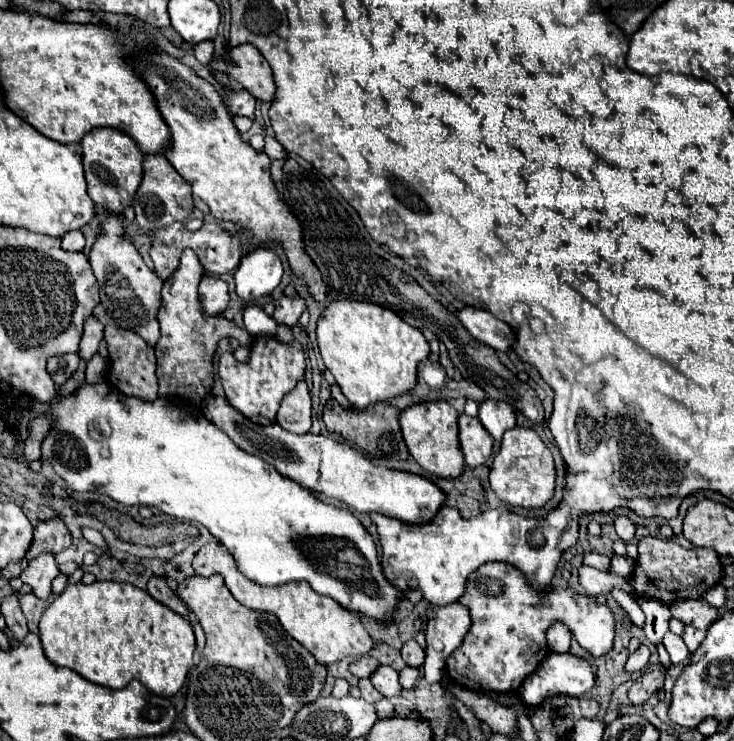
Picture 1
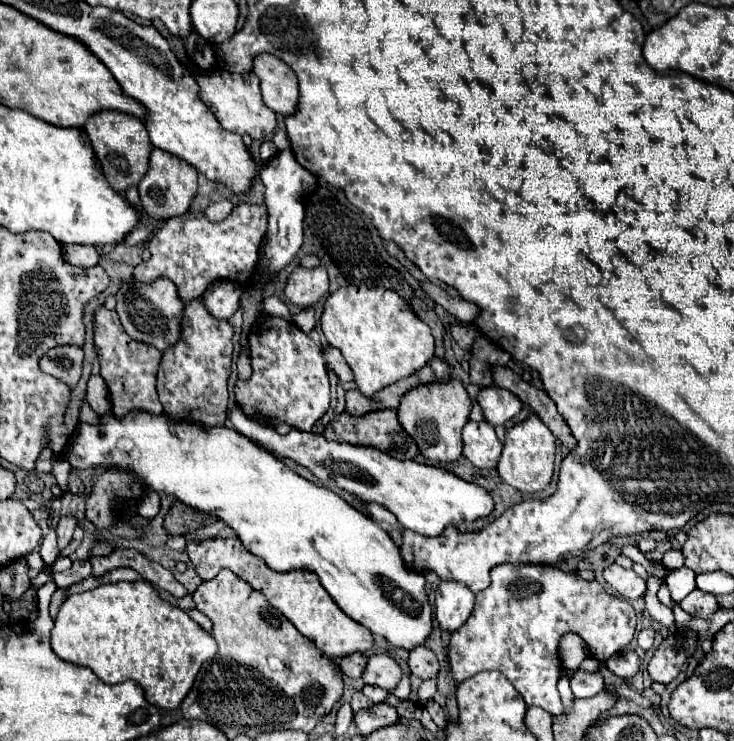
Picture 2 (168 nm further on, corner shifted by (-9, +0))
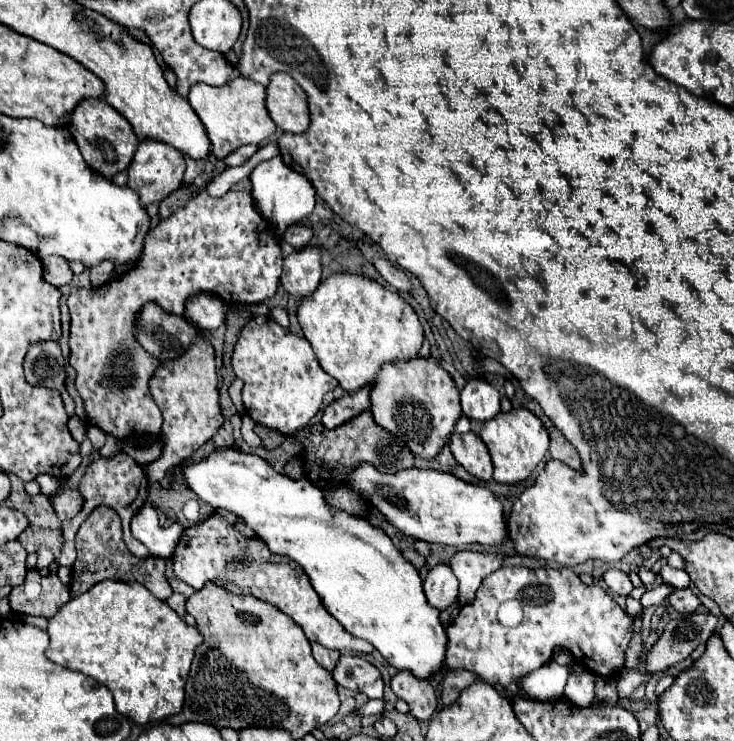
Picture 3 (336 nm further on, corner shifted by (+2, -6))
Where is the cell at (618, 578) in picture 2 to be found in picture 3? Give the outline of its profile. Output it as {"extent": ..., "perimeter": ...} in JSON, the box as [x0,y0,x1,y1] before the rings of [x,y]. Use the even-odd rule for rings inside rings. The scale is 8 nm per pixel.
{"extent":[604,568,634,596],"perimeter":[[[616,568],[608,570],[608,572],[604,574],[604,580],[606,580],[608,588],[610,588],[612,592],[620,594],[620,596],[628,596],[630,590],[634,588],[632,582],[630,582],[630,578],[628,578],[628,574],[622,572],[622,570],[616,570]]]}

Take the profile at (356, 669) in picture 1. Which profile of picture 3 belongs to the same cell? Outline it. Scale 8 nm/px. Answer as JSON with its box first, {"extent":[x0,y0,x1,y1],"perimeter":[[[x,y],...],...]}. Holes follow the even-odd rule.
{"extent":[312,642,340,672],"perimeter":[[[312,642],[312,656],[314,656],[314,660],[316,660],[320,666],[324,666],[324,668],[330,672],[330,670],[334,668],[334,664],[336,664],[340,652],[336,652],[336,650],[328,650],[328,648],[318,646],[316,642]]]}

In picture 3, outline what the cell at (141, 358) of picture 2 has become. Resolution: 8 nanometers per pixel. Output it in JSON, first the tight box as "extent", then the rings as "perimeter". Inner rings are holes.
{"extent":[66,190,284,440],"perimeter":[[[202,190],[200,194],[192,196],[184,206],[180,206],[172,216],[164,218],[158,222],[158,226],[154,226],[148,236],[146,236],[146,244],[144,244],[144,252],[136,264],[136,268],[128,270],[126,274],[122,274],[120,278],[112,278],[106,284],[102,284],[100,288],[74,288],[66,300],[68,308],[70,308],[70,318],[72,318],[72,326],[70,326],[70,366],[76,370],[76,390],[80,392],[80,398],[84,400],[84,408],[86,408],[86,420],[90,426],[96,426],[100,428],[102,432],[106,434],[112,434],[116,436],[118,440],[130,440],[130,438],[158,438],[160,436],[160,426],[162,426],[162,414],[160,414],[160,408],[156,406],[156,402],[152,402],[152,394],[148,394],[148,382],[152,378],[152,374],[156,372],[156,366],[160,366],[160,360],[158,358],[152,358],[152,354],[148,354],[138,342],[136,342],[136,318],[140,316],[140,310],[146,302],[156,302],[160,308],[164,308],[166,314],[176,314],[176,316],[182,316],[184,314],[184,304],[186,304],[186,298],[196,294],[196,292],[210,292],[210,294],[216,294],[218,298],[222,298],[224,302],[228,304],[260,304],[264,302],[266,298],[272,298],[278,290],[278,278],[282,274],[282,260],[284,260],[284,254],[282,254],[282,248],[280,248],[280,240],[276,236],[276,232],[272,230],[272,226],[268,226],[268,222],[264,222],[264,218],[260,218],[260,212],[256,210],[256,206],[252,204],[252,196],[246,192],[246,190],[230,190],[226,192],[222,198],[214,198],[210,196],[206,190]]]}

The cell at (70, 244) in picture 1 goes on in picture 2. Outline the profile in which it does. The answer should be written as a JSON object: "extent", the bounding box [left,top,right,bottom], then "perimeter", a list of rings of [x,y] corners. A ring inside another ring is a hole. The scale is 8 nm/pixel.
{"extent":[63,244,99,266],"perimeter":[[[65,244],[63,246],[65,260],[73,266],[95,266],[99,262],[99,254],[95,246],[83,246],[83,244]]]}

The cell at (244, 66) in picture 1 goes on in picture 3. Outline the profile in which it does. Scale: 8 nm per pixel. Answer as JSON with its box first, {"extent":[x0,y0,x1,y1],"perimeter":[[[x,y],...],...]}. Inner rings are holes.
{"extent":[266,72,310,134],"perimeter":[[[284,72],[272,74],[272,80],[268,84],[266,108],[278,128],[282,128],[284,132],[300,134],[310,126],[308,96],[304,96],[300,84]]]}

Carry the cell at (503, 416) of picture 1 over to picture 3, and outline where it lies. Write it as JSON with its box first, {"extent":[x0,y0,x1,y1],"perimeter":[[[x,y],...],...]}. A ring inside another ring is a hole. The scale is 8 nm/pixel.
{"extent":[460,378,500,422],"perimeter":[[[468,378],[466,386],[460,392],[462,412],[468,418],[486,422],[500,412],[500,394],[498,390],[482,378]]]}

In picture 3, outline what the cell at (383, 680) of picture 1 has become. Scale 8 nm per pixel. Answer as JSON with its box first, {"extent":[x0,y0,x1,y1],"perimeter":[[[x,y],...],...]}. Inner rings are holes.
{"extent":[332,654,384,698],"perimeter":[[[340,654],[332,670],[332,678],[344,688],[364,692],[368,698],[382,698],[384,694],[384,682],[380,672],[370,662],[354,654]]]}

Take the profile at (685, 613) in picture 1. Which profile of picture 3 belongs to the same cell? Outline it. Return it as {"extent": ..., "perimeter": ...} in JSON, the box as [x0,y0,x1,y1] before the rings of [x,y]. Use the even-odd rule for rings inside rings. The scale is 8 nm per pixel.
{"extent":[668,588,700,614],"perimeter":[[[684,588],[684,590],[674,590],[672,592],[672,598],[668,598],[668,602],[674,606],[676,612],[680,614],[692,614],[698,610],[700,606],[700,600],[696,596],[694,590],[690,588]]]}

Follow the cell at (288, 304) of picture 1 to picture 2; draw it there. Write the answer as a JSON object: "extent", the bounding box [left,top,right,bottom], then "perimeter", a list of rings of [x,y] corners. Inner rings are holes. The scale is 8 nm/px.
{"extent":[285,266,329,308],"perimeter":[[[297,266],[285,286],[285,298],[297,308],[309,308],[317,304],[329,290],[327,270],[325,268],[301,268]]]}

